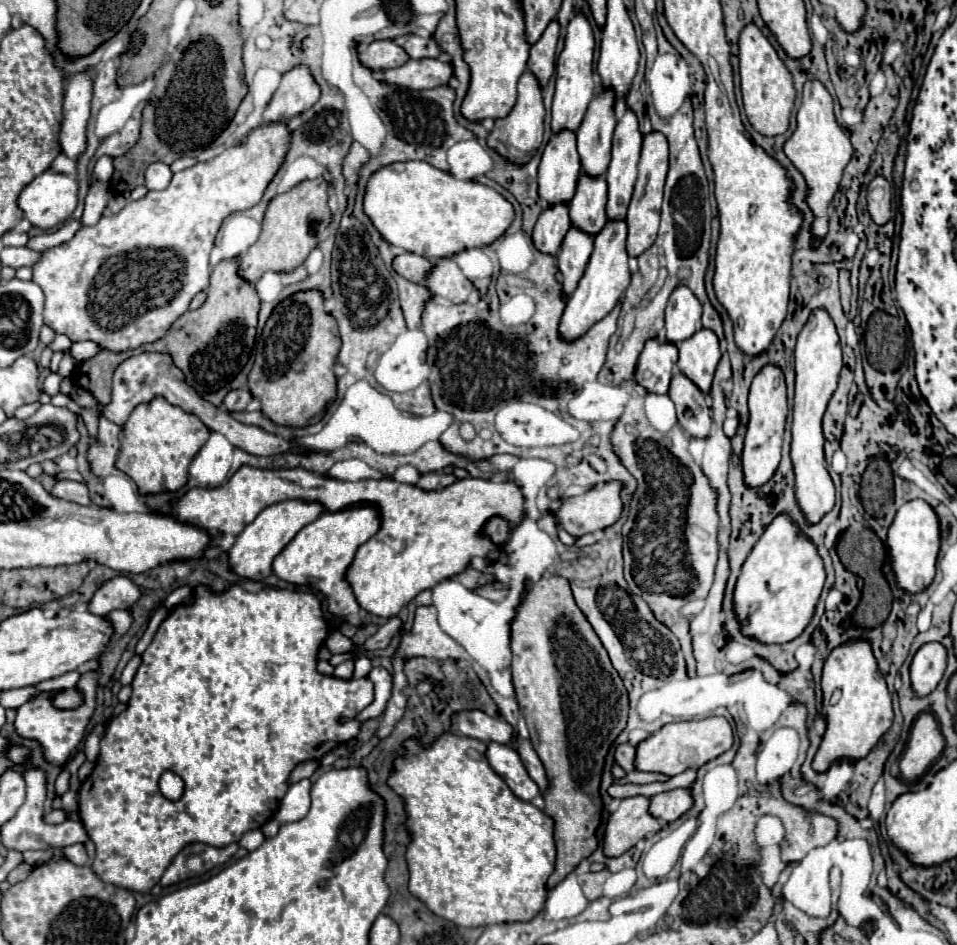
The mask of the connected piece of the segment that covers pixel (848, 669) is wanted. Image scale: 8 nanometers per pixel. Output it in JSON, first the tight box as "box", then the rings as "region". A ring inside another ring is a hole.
{"box":[811,639,893,773],"region":[[[859,639],[845,647],[835,647],[823,667],[821,675],[821,689],[823,689],[823,715],[827,721],[825,735],[821,739],[819,751],[811,763],[817,773],[825,773],[837,759],[847,759],[851,763],[867,757],[867,753],[875,747],[879,737],[891,727],[893,723],[893,707],[891,695],[875,665],[875,657],[871,657],[871,645]],[[839,689],[841,699],[837,705],[829,705],[831,693]]]}

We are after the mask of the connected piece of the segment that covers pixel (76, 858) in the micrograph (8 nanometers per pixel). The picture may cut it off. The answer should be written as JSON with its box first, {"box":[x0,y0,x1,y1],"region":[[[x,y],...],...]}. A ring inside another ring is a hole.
{"box":[61,843,89,865],"region":[[[75,843],[75,845],[69,845],[69,847],[61,849],[61,851],[63,851],[65,859],[73,861],[75,865],[85,865],[85,863],[89,863],[89,859],[87,859],[87,853],[85,853],[85,845],[83,845],[83,843]]]}

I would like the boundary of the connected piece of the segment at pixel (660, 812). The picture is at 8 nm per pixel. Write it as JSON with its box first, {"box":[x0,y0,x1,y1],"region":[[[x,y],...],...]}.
{"box":[649,789,691,823],"region":[[[687,789],[665,791],[649,799],[649,813],[665,823],[677,821],[689,807],[691,807],[691,795],[687,793]]]}

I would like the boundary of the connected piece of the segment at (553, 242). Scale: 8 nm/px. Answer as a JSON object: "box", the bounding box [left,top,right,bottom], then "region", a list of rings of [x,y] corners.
{"box":[533,203,569,255],"region":[[[559,203],[553,207],[547,207],[533,229],[533,245],[537,251],[547,253],[547,255],[557,255],[563,237],[569,231],[569,221],[567,221],[567,205]]]}

